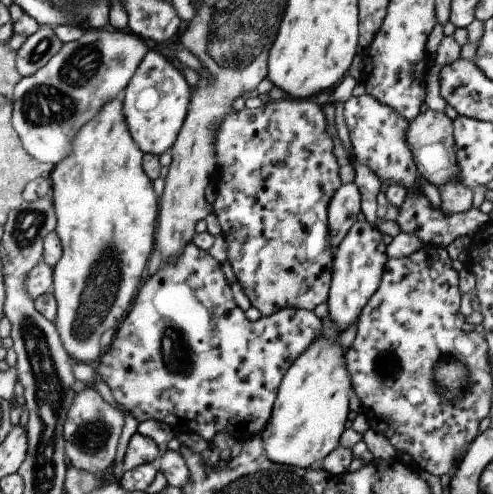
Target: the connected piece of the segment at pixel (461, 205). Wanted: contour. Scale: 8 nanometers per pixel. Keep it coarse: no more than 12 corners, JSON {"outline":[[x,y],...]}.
{"outline":[[428,109],[409,121],[406,140],[441,209],[472,208],[459,179],[453,120]]}

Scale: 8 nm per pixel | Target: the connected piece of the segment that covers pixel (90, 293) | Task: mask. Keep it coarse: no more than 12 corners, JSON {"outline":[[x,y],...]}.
{"outline":[[122,98],[47,177],[76,362],[124,320],[159,197]]}

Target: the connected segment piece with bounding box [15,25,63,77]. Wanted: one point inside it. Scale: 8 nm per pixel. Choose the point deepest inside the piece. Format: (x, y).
(37, 50)

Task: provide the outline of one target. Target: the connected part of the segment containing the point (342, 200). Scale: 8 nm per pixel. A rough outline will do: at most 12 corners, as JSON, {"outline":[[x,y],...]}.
{"outline":[[356,183],[342,184],[328,205],[335,250],[361,211]]}

